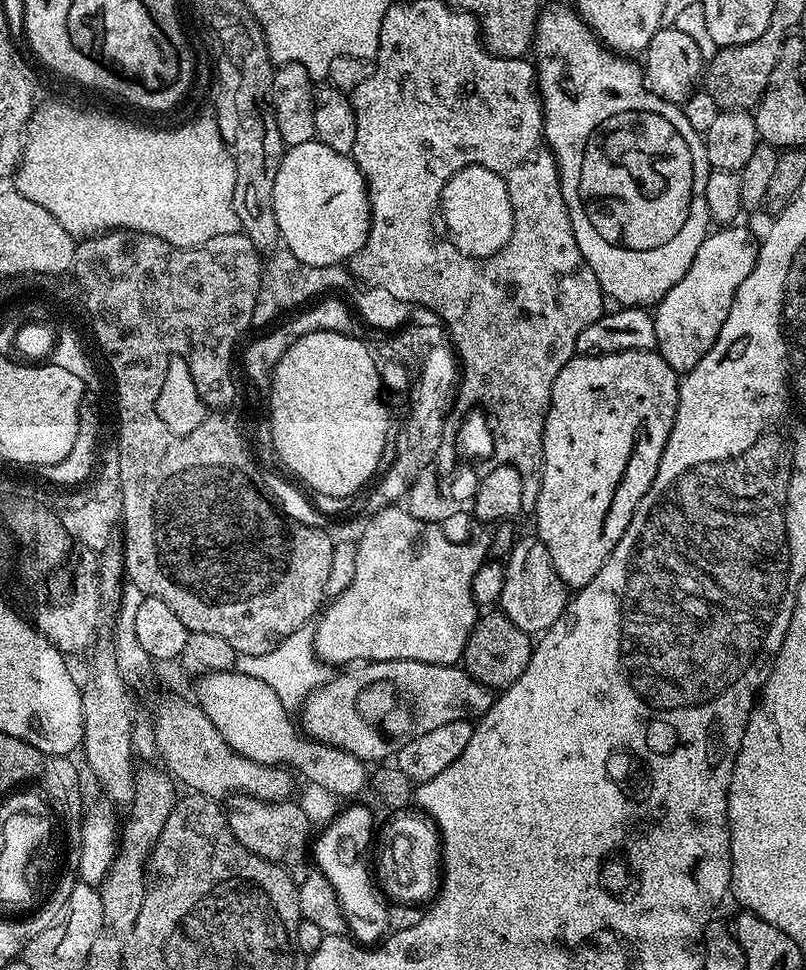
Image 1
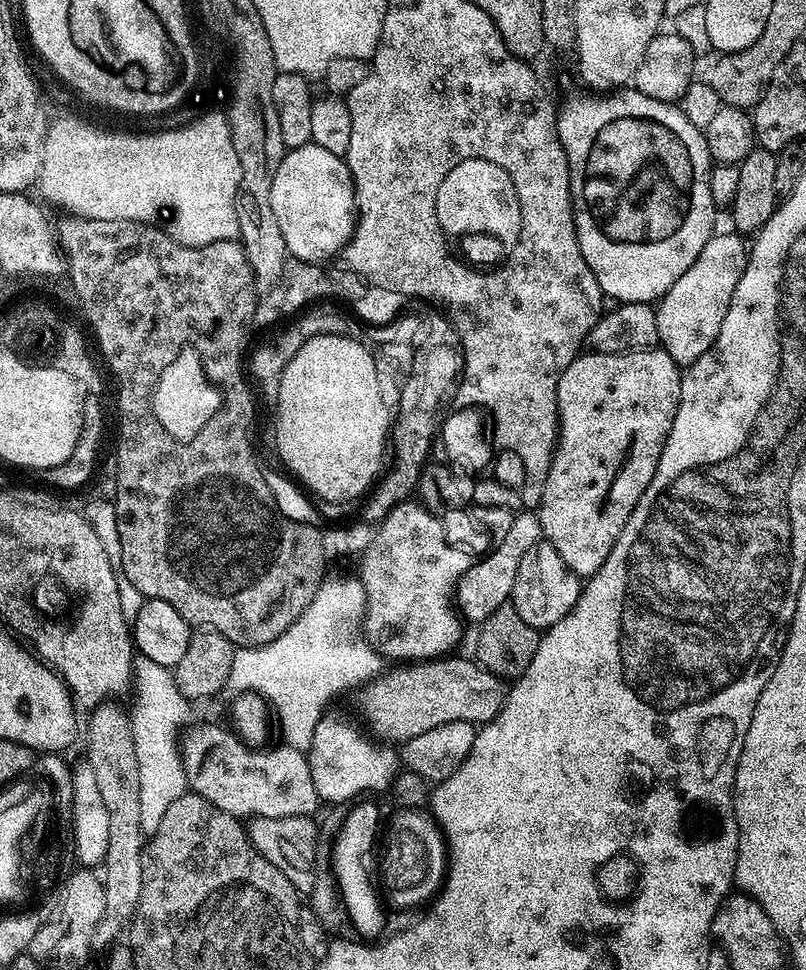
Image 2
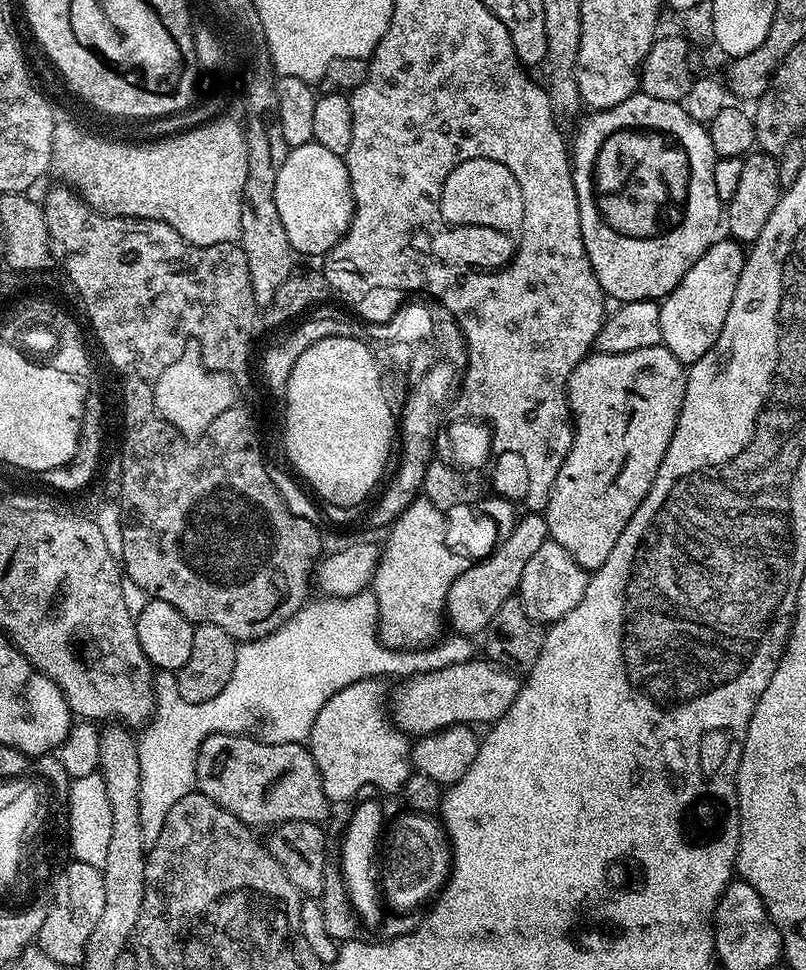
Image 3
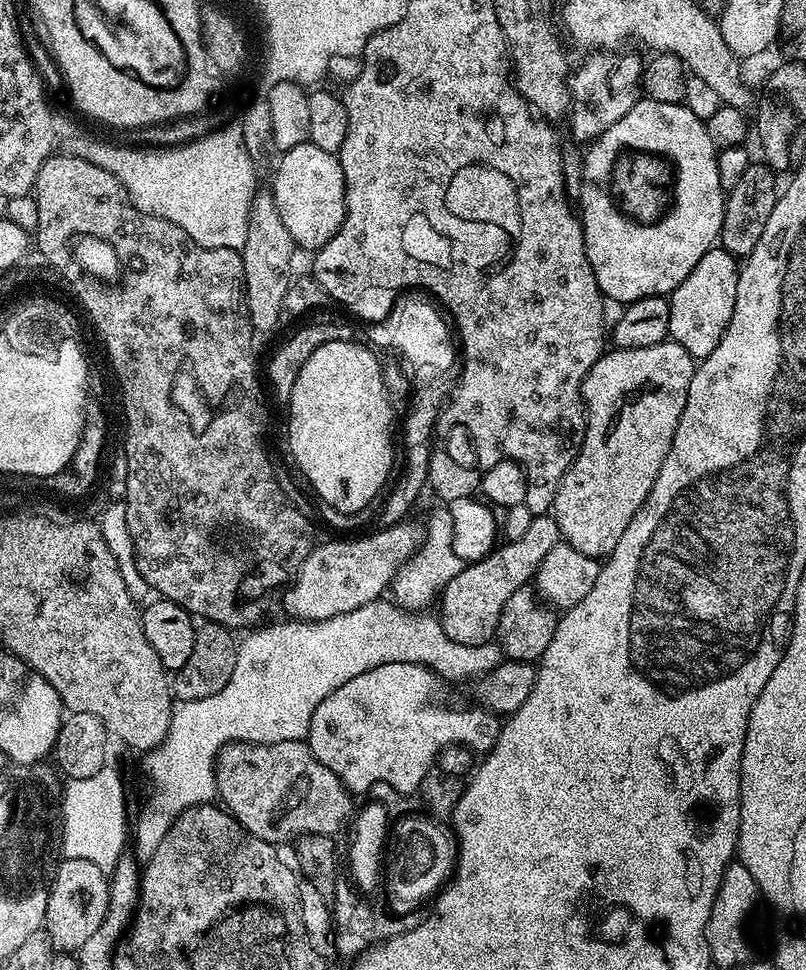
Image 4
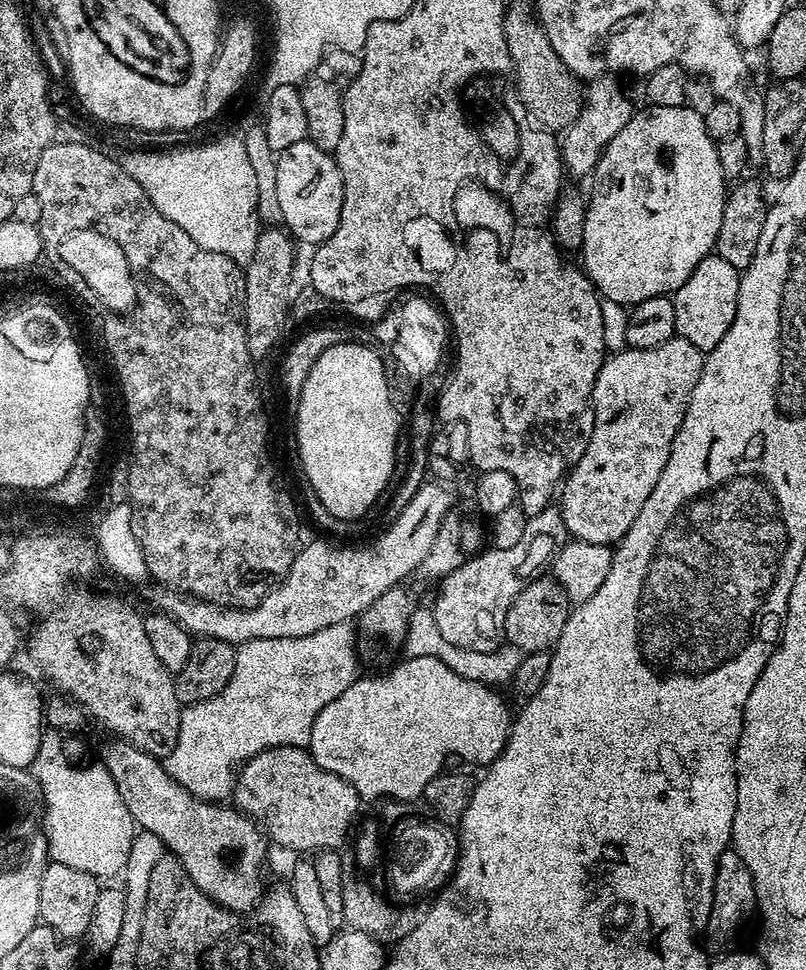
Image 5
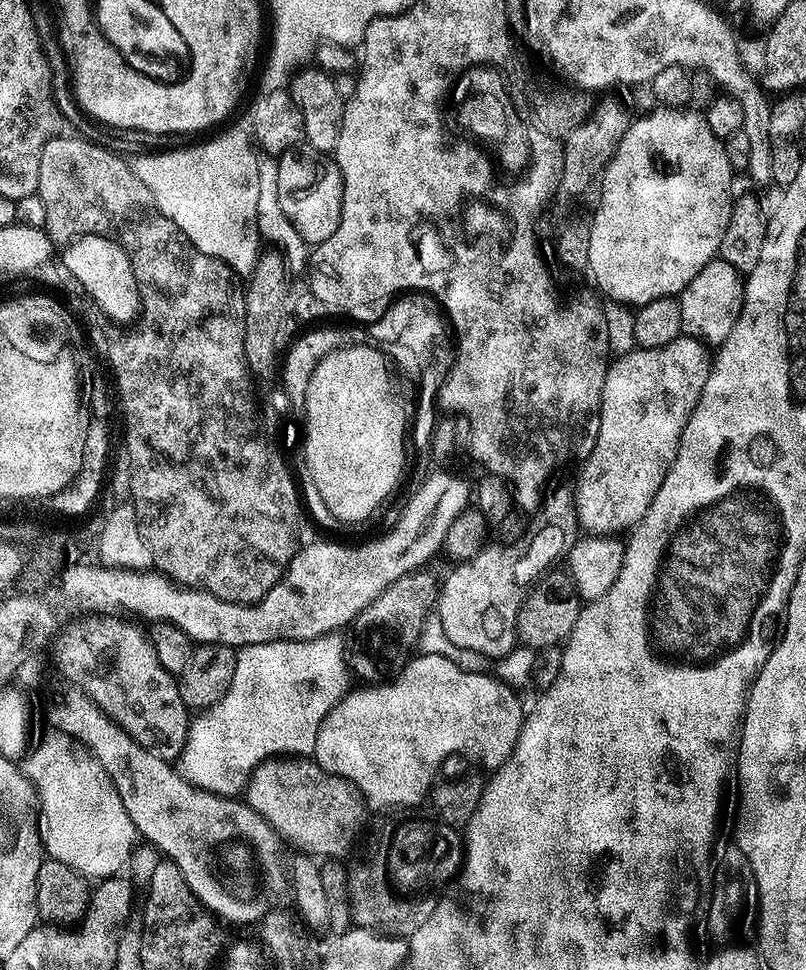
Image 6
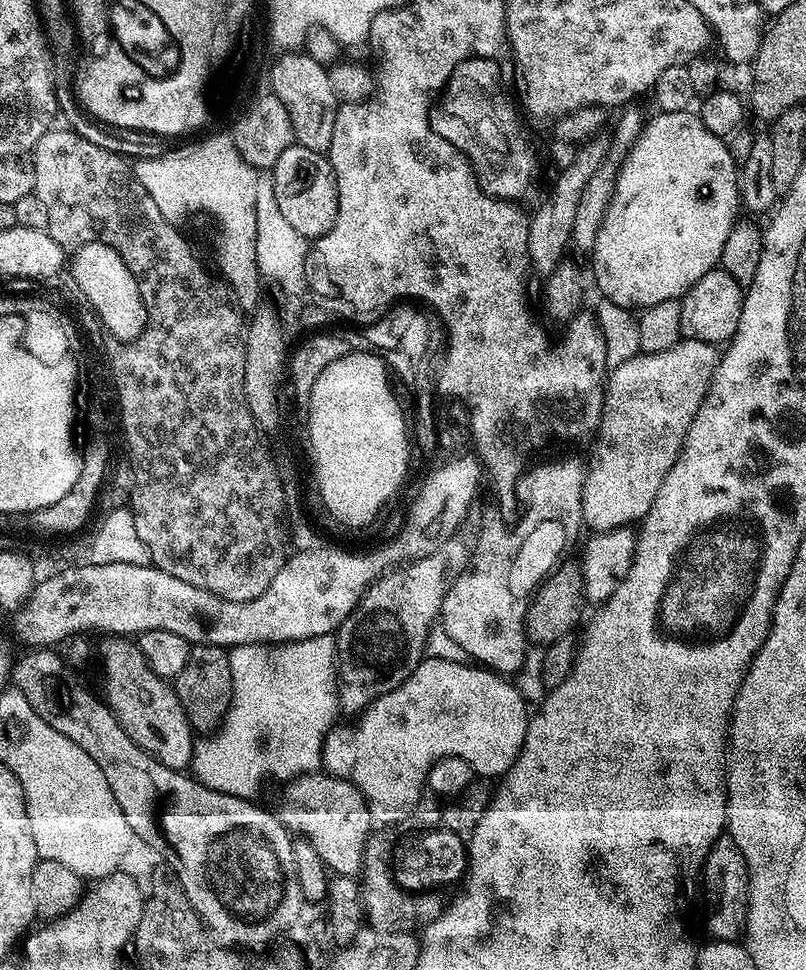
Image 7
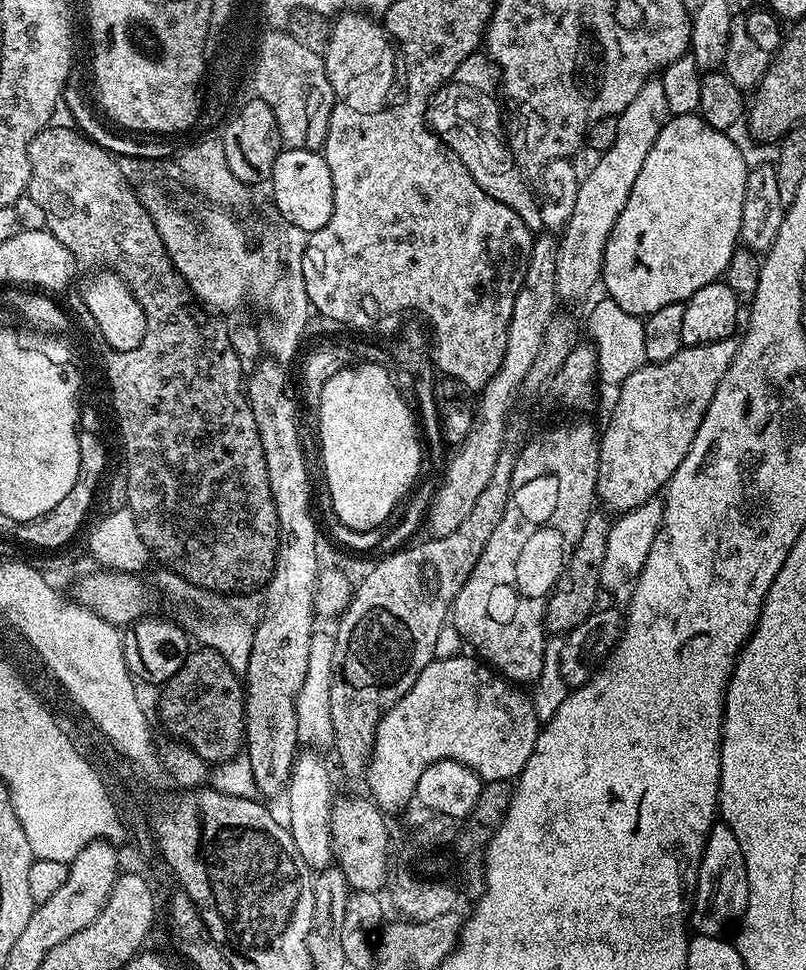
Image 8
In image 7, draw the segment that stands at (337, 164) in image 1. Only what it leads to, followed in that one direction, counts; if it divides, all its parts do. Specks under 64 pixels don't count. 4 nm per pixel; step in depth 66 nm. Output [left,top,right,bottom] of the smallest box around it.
[270,144,338,242]

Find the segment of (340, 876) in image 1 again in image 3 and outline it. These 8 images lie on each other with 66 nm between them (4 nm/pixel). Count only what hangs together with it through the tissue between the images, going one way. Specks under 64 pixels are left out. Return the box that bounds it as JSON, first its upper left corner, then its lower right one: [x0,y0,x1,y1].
[340,800,386,927]

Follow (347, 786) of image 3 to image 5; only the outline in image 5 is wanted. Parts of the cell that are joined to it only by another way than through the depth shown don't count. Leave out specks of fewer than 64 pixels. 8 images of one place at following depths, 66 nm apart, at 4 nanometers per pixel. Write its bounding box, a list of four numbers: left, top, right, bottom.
[308,656,514,801]

